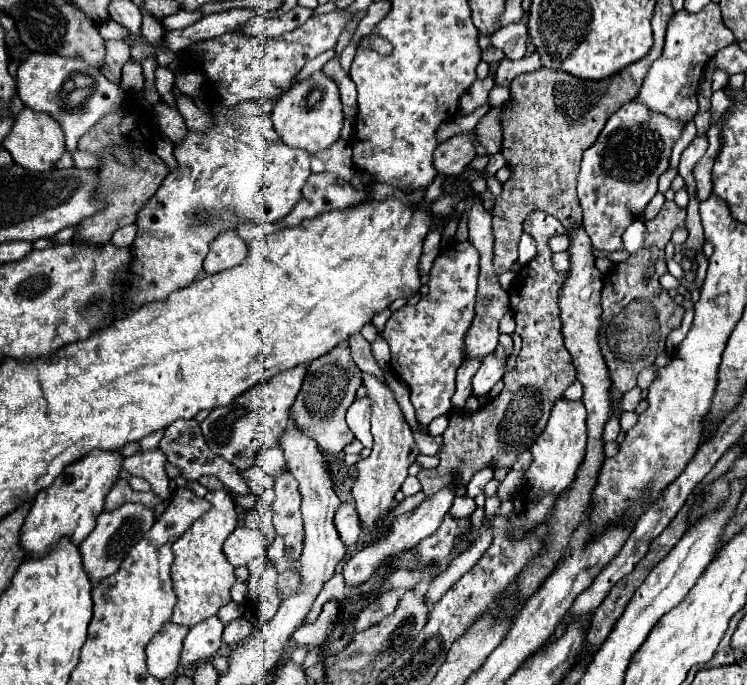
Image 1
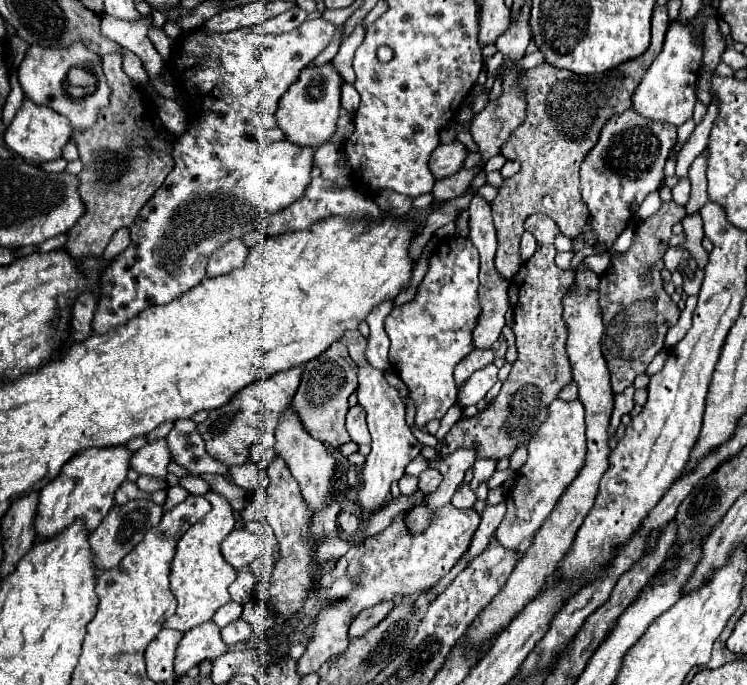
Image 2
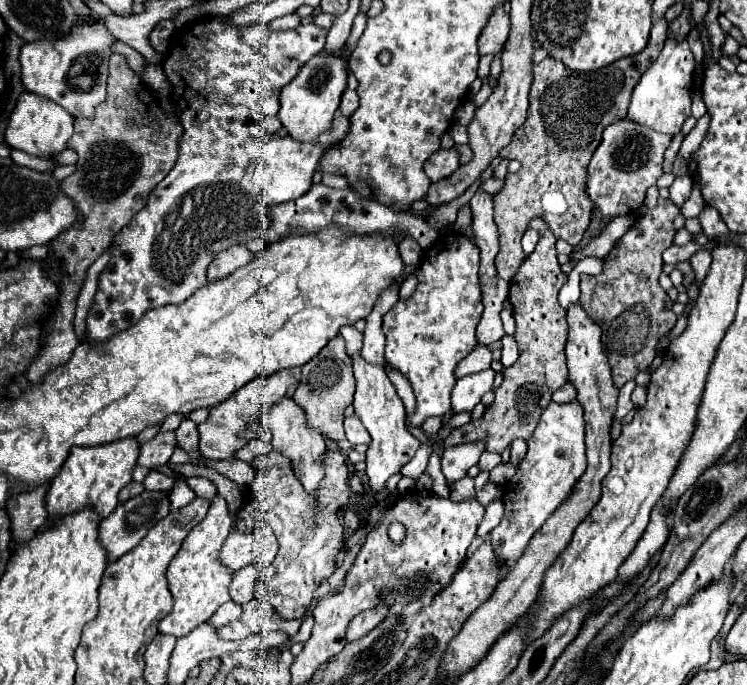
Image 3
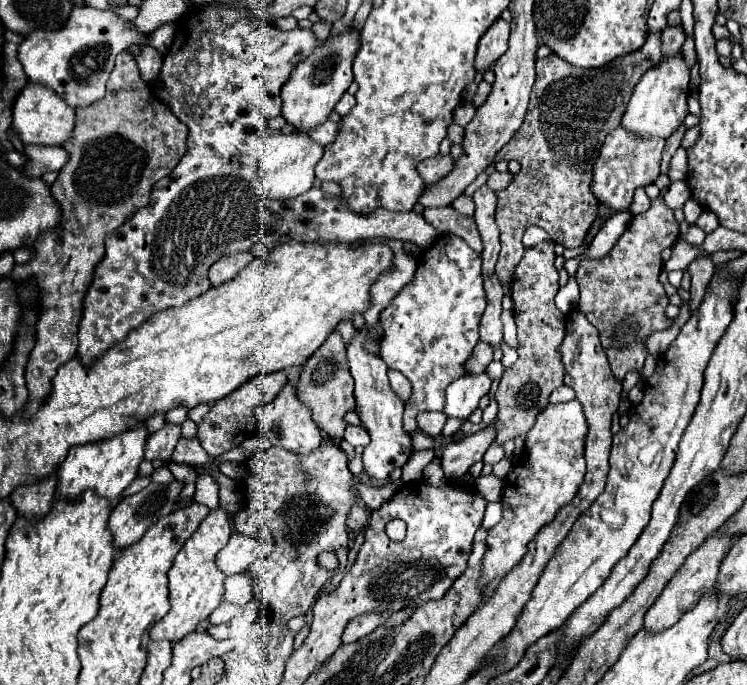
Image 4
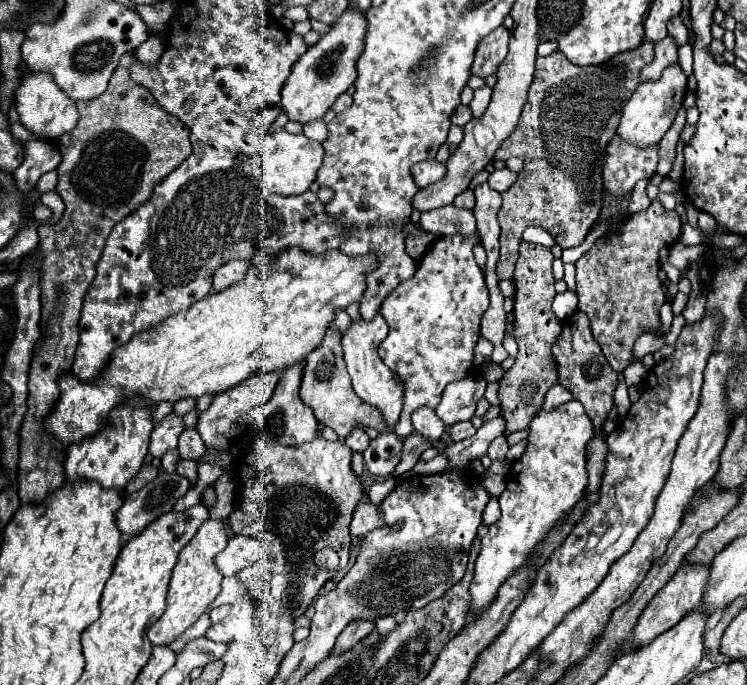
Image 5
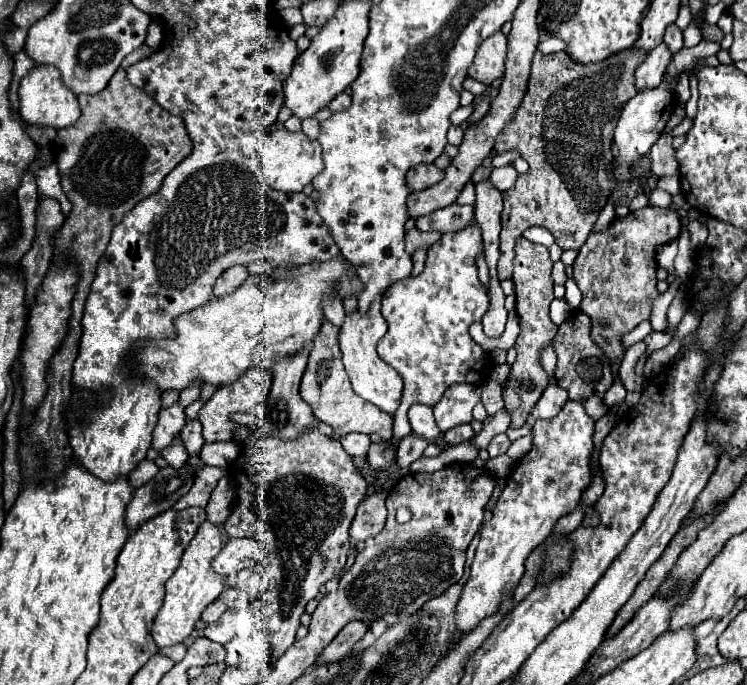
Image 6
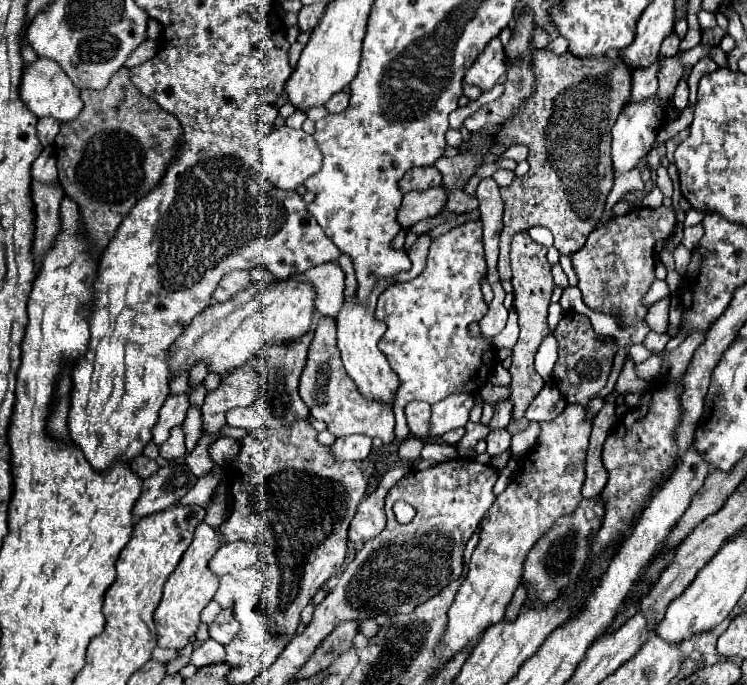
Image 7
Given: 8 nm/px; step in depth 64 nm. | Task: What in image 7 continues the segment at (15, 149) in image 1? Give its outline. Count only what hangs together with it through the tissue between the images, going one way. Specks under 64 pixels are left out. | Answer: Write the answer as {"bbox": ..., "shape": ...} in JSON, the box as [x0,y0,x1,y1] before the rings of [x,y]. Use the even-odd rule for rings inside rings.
{"bbox":[20,58,82,122],"shape":[[[38,58],[34,64],[24,68],[20,82],[20,100],[36,118],[54,118],[58,122],[76,120],[82,110],[82,100],[78,88],[70,82],[70,78],[62,72],[62,68],[48,58]]]}

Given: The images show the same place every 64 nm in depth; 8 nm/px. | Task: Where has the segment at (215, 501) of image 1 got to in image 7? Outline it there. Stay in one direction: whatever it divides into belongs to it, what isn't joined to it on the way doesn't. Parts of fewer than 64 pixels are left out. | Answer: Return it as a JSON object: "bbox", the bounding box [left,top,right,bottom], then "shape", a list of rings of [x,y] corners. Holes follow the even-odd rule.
{"bbox":[154,522,220,648],"shape":[[[202,522],[196,528],[194,540],[184,552],[178,568],[170,574],[170,578],[164,584],[162,602],[154,614],[156,638],[158,638],[160,648],[184,648],[190,642],[190,638],[196,634],[196,628],[200,624],[200,612],[214,598],[220,586],[220,578],[208,568],[208,562],[218,552],[218,548],[220,548],[220,536],[216,528]]]}

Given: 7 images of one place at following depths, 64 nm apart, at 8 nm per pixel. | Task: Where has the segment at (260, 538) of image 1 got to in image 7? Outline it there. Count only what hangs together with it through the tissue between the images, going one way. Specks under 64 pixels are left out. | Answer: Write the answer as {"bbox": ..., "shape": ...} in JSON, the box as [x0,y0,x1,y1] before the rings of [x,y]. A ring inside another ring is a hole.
{"bbox":[210,540,262,576],"shape":[[[246,540],[228,542],[210,560],[210,570],[216,576],[234,574],[238,570],[244,570],[244,568],[256,564],[260,560],[260,554],[262,552],[254,542],[246,542]]]}

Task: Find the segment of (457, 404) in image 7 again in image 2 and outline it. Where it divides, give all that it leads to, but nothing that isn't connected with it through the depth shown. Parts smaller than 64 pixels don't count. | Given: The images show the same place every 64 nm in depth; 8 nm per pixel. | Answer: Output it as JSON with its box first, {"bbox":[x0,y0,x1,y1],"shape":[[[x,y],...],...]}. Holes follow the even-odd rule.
{"bbox":[458,364,498,408],"shape":[[[488,364],[482,370],[474,372],[468,378],[466,386],[460,388],[460,392],[458,392],[458,404],[462,408],[470,406],[470,404],[478,404],[486,396],[486,392],[496,384],[496,380],[498,380],[498,366],[496,364]]]}

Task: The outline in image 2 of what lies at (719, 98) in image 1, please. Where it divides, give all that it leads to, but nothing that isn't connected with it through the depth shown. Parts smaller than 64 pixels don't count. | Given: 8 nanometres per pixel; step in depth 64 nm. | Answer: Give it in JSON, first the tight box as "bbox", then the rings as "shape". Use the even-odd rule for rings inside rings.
{"bbox":[676,96,720,178],"shape":[[[714,96],[712,104],[708,106],[708,112],[706,112],[704,120],[696,126],[694,134],[686,140],[686,144],[682,146],[682,150],[678,154],[678,162],[676,162],[676,176],[678,178],[688,178],[690,164],[708,146],[708,136],[710,136],[710,130],[712,130],[716,118],[718,118],[718,112],[720,112],[720,100]]]}

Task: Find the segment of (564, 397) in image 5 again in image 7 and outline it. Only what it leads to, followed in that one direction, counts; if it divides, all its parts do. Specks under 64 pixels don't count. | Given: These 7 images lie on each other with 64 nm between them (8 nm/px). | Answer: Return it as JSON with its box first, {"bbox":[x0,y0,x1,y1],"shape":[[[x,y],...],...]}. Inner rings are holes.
{"bbox":[526,384,566,422],"shape":[[[546,384],[542,388],[540,396],[526,410],[526,418],[528,420],[536,420],[536,422],[554,420],[564,408],[566,408],[566,398],[558,392],[558,388]]]}

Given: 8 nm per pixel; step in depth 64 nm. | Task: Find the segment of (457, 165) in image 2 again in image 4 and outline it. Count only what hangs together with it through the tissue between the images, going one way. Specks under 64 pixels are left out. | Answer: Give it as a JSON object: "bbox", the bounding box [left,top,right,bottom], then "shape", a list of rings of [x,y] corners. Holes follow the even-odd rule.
{"bbox":[418,154,454,184],"shape":[[[442,154],[432,156],[428,160],[422,160],[418,164],[418,172],[420,172],[420,176],[426,184],[434,184],[440,178],[448,176],[452,168],[454,168],[454,158],[452,156],[442,156]]]}

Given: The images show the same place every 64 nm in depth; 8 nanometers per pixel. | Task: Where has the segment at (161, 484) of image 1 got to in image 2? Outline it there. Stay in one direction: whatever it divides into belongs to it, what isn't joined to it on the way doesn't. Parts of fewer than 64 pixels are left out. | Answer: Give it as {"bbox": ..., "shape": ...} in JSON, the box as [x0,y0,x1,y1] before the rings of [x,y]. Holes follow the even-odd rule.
{"bbox":[130,438,170,480],"shape":[[[162,438],[162,440],[156,440],[156,442],[140,448],[130,458],[130,468],[138,474],[146,474],[156,480],[166,480],[168,462],[170,462],[170,452],[168,452],[166,440]]]}

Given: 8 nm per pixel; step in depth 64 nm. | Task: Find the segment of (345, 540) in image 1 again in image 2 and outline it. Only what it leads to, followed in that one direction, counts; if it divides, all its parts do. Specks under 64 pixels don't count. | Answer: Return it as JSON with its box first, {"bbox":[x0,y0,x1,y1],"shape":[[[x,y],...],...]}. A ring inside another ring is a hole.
{"bbox":[338,512,360,538],"shape":[[[340,512],[338,524],[340,524],[340,530],[342,530],[342,534],[346,538],[354,536],[358,532],[358,528],[360,528],[360,520],[354,514],[350,514],[350,512]]]}

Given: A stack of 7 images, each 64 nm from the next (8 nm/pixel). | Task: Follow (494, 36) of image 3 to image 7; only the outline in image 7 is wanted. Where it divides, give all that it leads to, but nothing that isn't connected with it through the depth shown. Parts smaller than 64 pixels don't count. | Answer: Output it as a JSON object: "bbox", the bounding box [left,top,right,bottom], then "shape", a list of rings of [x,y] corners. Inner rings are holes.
{"bbox":[464,38,506,92],"shape":[[[494,38],[480,52],[478,60],[474,60],[474,64],[468,68],[468,72],[464,76],[464,82],[476,84],[476,86],[480,86],[486,92],[486,90],[490,90],[498,82],[498,78],[502,74],[506,74],[504,46],[502,46],[500,38]]]}

